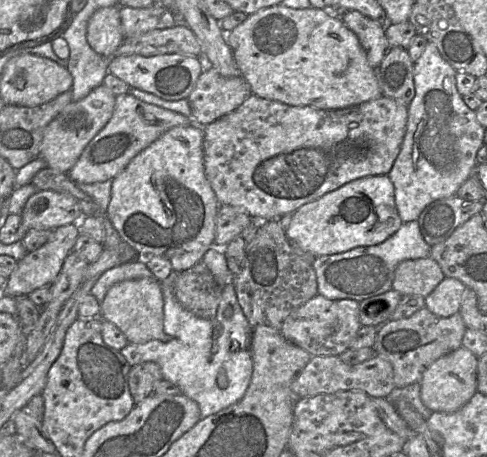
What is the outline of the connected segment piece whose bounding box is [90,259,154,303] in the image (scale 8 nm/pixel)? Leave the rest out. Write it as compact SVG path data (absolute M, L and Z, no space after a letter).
M133 260L113 267L102 273L91 288L90 294L92 294L97 301L101 303L105 298L107 291L113 285L125 280L149 277L154 276L148 269L145 260Z

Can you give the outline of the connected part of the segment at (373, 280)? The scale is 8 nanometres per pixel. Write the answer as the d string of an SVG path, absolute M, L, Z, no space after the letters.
M417 221L402 223L384 242L373 246L359 246L346 252L323 255L312 267L316 274L317 292L331 300L351 299L360 302L392 289L394 271L405 260L427 258L430 246L424 241Z

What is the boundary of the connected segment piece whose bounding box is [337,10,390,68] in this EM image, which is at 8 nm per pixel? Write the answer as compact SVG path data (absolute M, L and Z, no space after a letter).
M355 10L337 11L337 15L358 38L368 63L373 68L378 67L390 48L385 36L385 26Z

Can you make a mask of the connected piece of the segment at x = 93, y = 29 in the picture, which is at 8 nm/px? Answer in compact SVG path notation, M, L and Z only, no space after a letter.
M120 6L99 8L90 17L87 42L98 55L110 58L124 40Z

